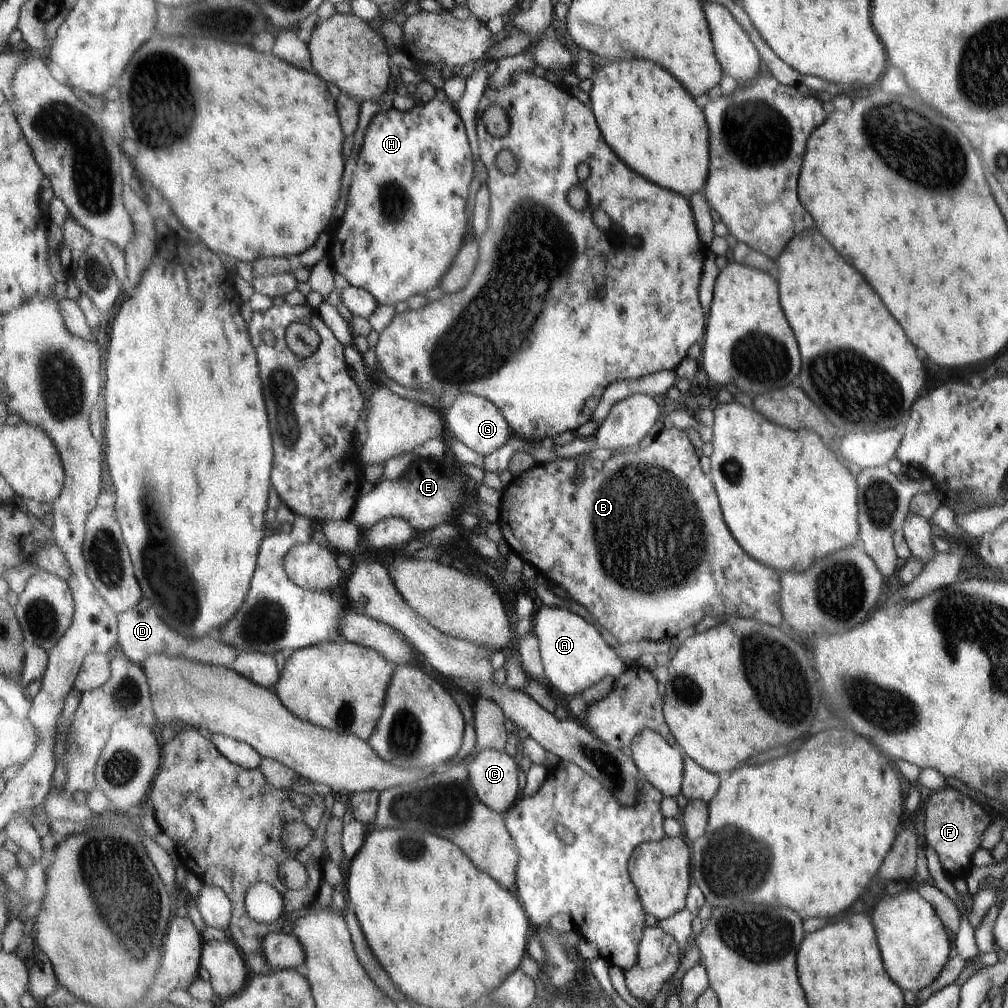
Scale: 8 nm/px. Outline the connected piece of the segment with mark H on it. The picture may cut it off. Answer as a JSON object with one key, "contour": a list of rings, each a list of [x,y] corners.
{"contour":[[[436,98],[430,103],[416,103],[416,106],[407,112],[400,112],[400,110],[392,108],[379,112],[368,128],[363,148],[358,156],[358,170],[356,170],[356,176],[354,176],[350,206],[348,206],[348,214],[344,218],[346,224],[342,224],[340,232],[337,232],[335,239],[331,240],[329,253],[333,258],[333,265],[337,272],[342,274],[355,287],[371,292],[381,305],[398,306],[400,302],[408,302],[416,294],[423,295],[433,288],[442,286],[448,271],[454,266],[460,251],[463,250],[464,240],[466,240],[466,234],[468,234],[468,222],[470,222],[468,198],[470,198],[470,188],[476,180],[476,176],[474,176],[474,172],[476,172],[474,160],[471,138],[467,134],[467,124],[451,100],[442,102],[442,100]]]}

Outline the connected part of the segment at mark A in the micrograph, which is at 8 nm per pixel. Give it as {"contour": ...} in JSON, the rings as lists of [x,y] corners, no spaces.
{"contour":[[[543,606],[536,613],[535,633],[541,642],[544,664],[549,674],[551,686],[564,694],[581,694],[596,686],[608,676],[620,679],[629,670],[614,647],[606,642],[600,630],[586,618],[566,607]]]}

